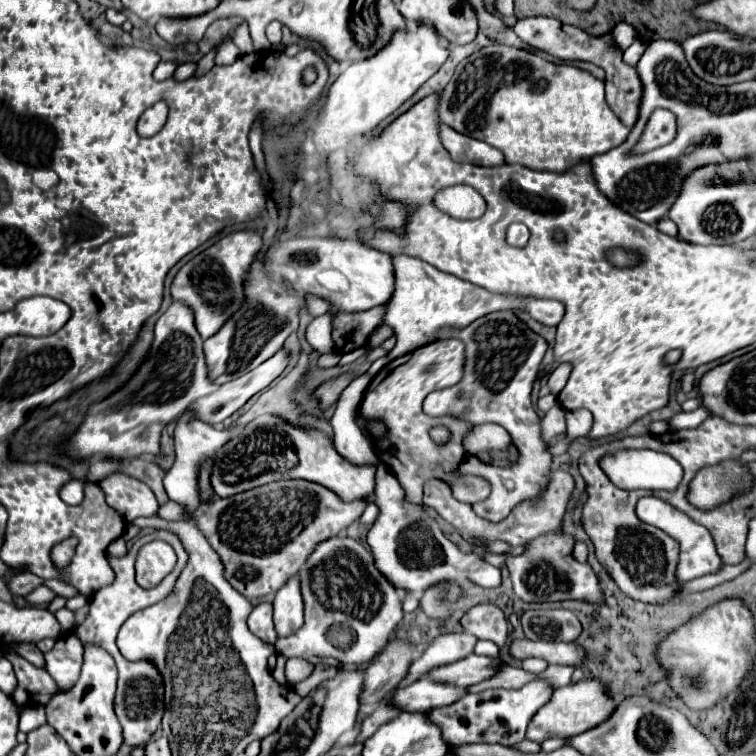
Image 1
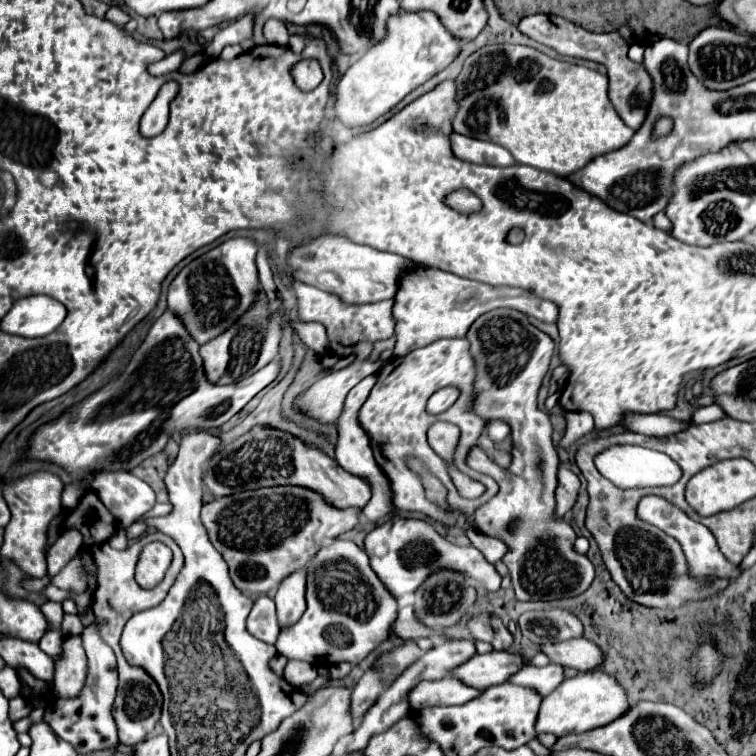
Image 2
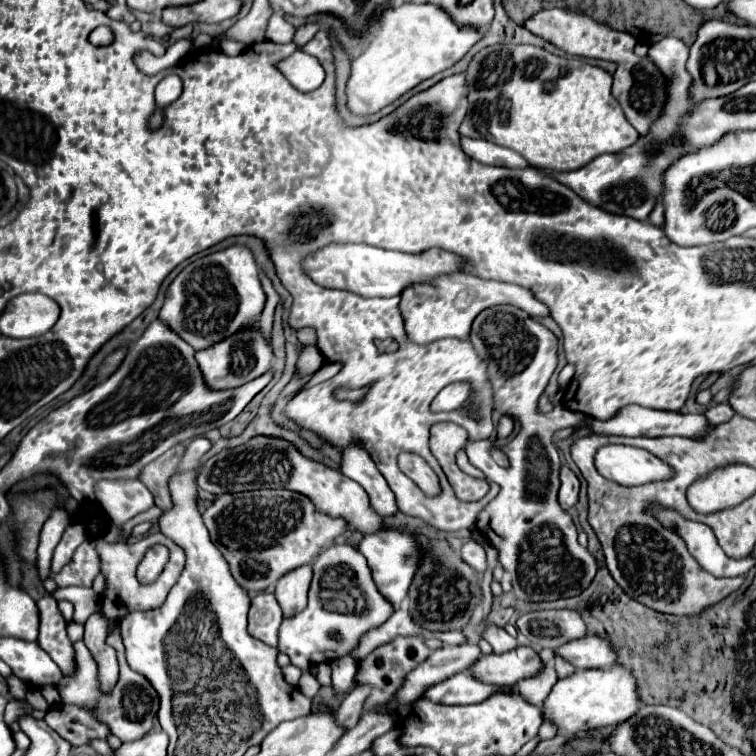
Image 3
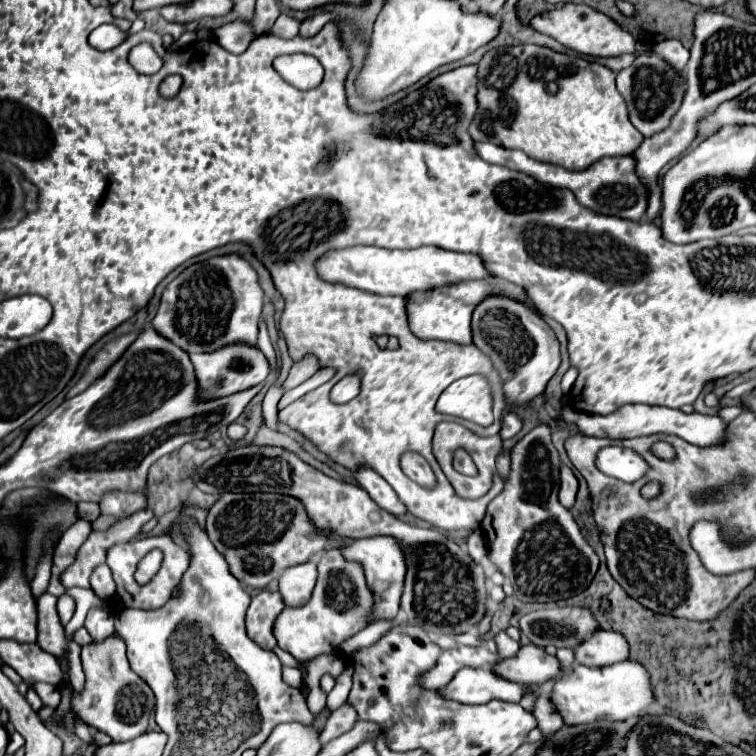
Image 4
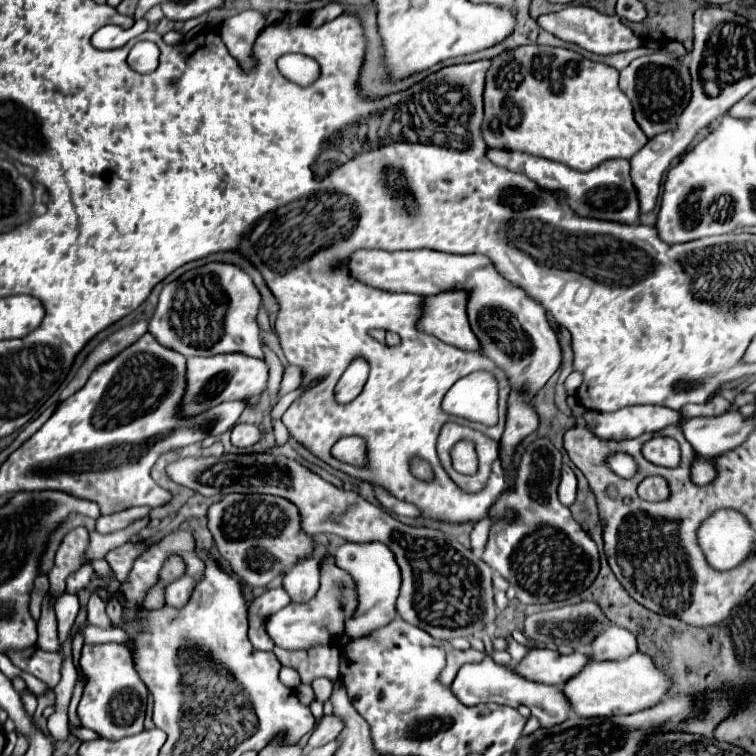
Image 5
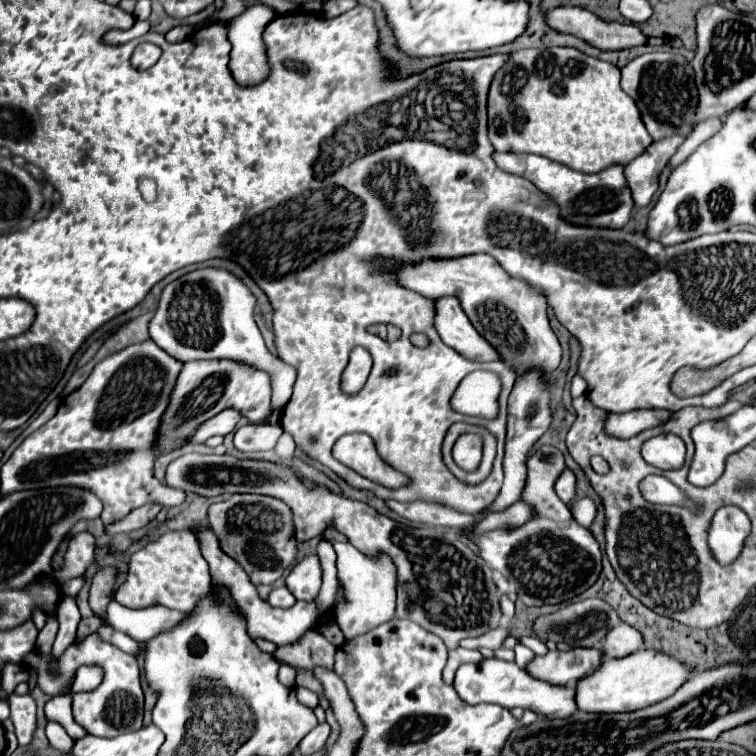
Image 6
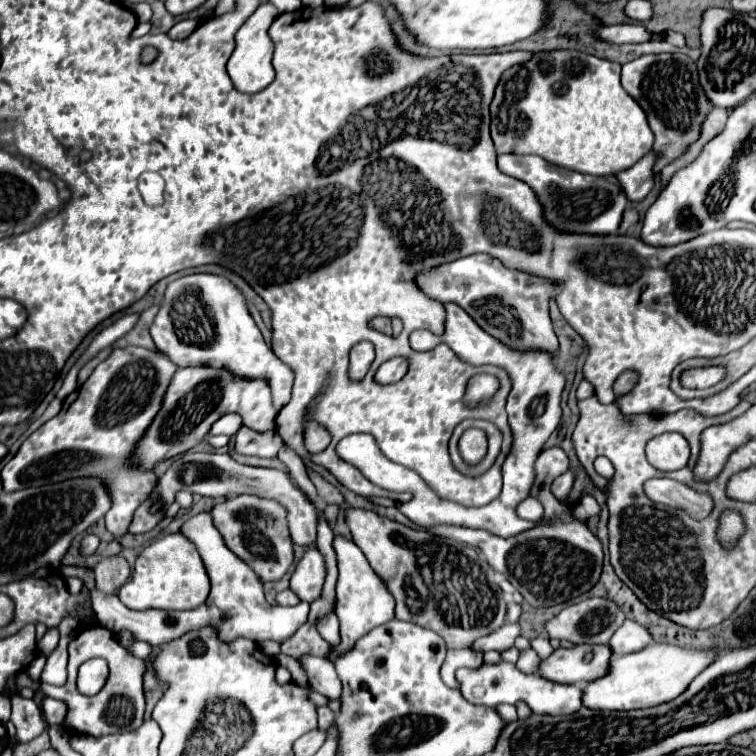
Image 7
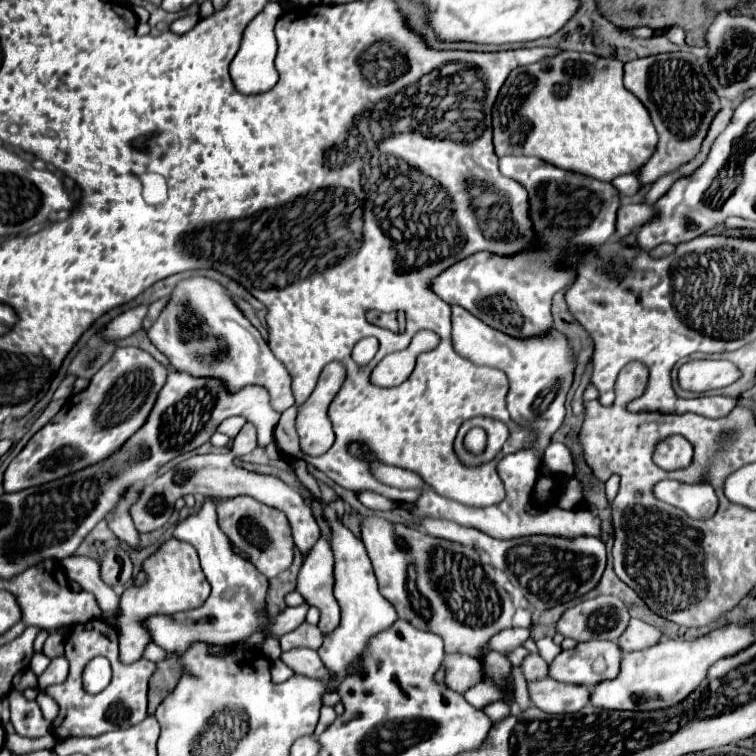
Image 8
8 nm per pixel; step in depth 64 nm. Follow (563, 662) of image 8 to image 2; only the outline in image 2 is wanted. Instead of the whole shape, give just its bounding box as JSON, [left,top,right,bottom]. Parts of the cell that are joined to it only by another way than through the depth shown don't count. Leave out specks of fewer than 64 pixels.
[450,652,522,688]

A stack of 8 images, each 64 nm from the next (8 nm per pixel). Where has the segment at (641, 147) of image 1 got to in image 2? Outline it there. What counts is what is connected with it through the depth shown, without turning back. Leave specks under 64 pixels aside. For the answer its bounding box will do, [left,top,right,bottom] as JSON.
[652,116,672,138]

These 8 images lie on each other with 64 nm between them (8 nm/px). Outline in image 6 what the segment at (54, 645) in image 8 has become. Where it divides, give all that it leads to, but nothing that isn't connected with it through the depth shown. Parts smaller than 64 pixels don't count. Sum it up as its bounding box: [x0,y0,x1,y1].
[36,616,58,654]

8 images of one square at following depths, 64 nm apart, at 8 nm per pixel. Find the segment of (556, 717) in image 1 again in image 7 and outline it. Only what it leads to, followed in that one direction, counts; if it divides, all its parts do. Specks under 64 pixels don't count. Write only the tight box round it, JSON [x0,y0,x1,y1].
[582,644,716,710]

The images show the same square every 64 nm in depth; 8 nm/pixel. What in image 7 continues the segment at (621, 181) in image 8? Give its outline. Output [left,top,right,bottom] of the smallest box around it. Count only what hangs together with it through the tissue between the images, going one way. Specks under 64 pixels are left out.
[618,150,658,202]

